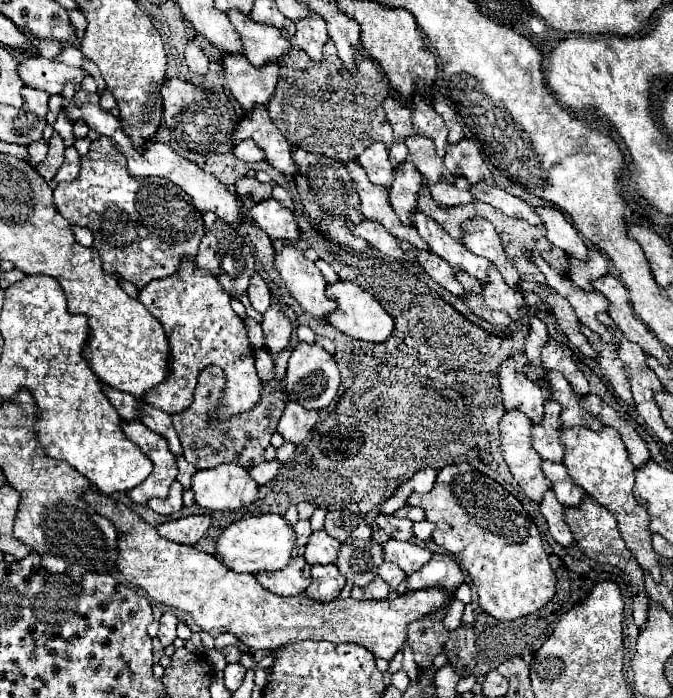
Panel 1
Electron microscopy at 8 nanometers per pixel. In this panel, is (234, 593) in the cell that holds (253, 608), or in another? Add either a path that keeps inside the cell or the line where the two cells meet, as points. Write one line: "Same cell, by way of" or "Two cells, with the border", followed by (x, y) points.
Same cell, by way of (244, 603)

